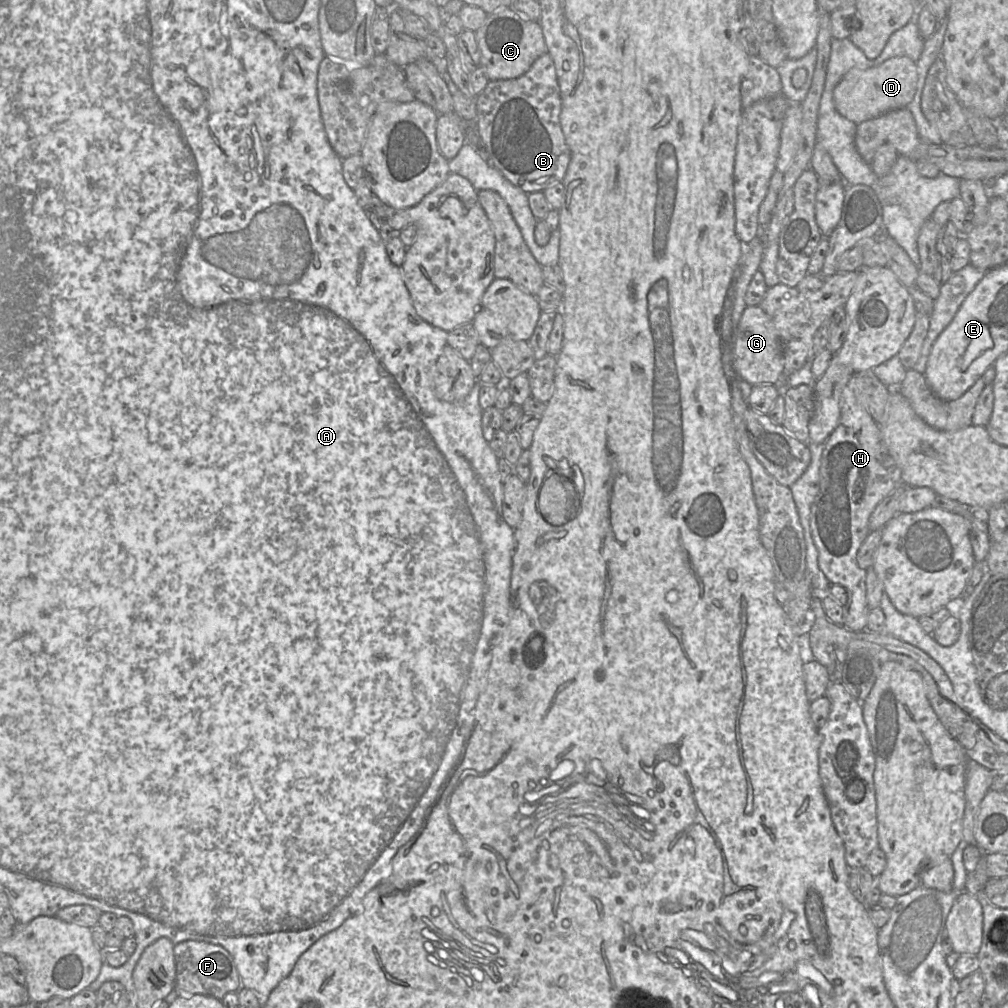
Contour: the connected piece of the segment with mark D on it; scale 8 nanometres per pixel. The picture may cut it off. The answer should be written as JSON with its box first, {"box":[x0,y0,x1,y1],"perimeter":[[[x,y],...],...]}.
{"box":[833,56,917,125],"perimeter":[[[905,56],[893,57],[877,66],[850,69],[835,86],[833,102],[840,115],[858,125],[888,111],[906,108],[916,93],[917,80],[916,62]]]}

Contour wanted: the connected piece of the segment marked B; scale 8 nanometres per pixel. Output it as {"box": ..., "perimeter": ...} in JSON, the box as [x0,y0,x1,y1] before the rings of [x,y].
{"box":[475,52,571,194],"perimeter":[[[548,52],[539,57],[524,75],[516,79],[489,81],[476,97],[475,104],[475,136],[479,137],[487,161],[509,182],[527,194],[543,191],[554,183],[562,182],[570,163],[571,152],[560,124],[561,93],[555,65]]]}

